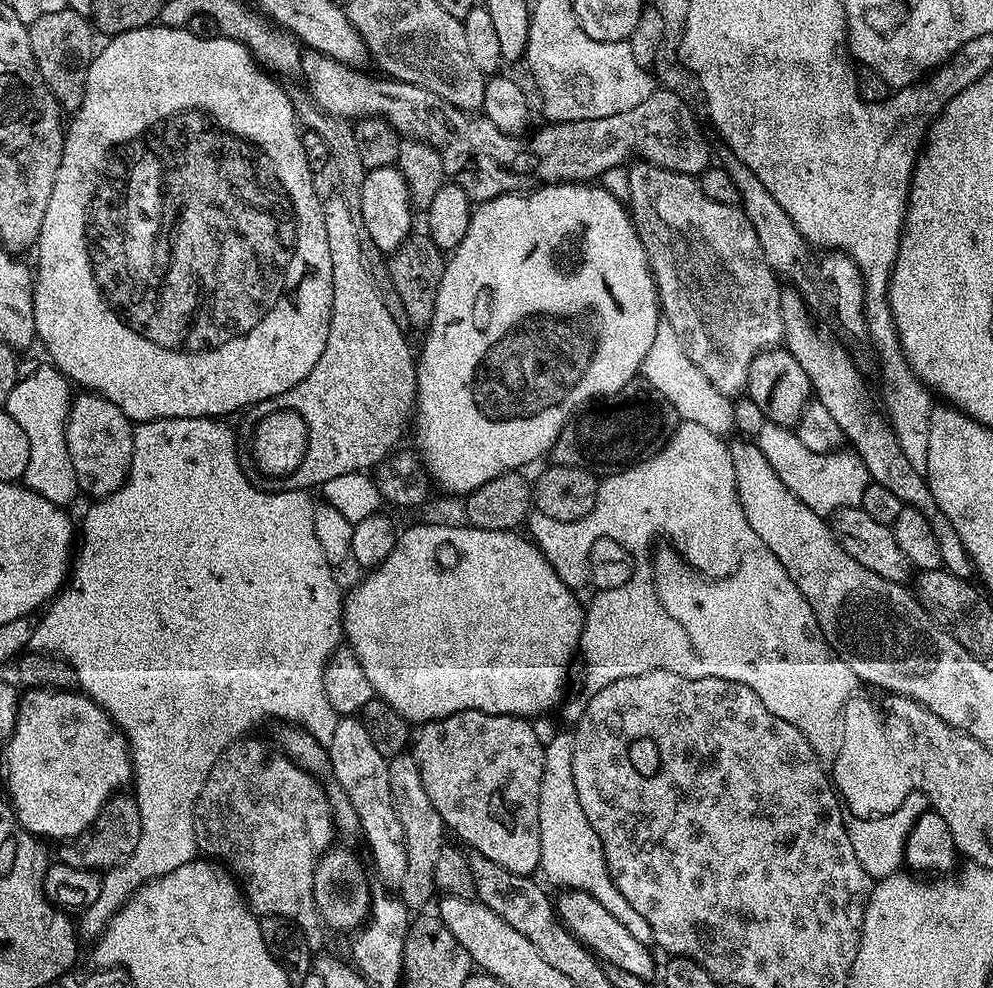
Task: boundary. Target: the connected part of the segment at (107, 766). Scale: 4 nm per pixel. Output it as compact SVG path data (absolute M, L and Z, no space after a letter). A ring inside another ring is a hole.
M27 689L19 697L16 724L3 748L4 788L8 791L6 796L12 811L16 813L16 821L30 835L45 841L63 842L82 834L96 821L106 802L127 789L124 788L127 784L129 787L134 776L128 740L120 727L113 724L105 708L100 708L79 690Z

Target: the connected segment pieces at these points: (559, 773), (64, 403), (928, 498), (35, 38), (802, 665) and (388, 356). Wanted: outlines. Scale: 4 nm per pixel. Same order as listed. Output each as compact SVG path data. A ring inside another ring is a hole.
M560 730L554 742L544 746L544 773L540 787L540 805L538 806L538 826L540 827L540 868L556 884L564 884L565 889L585 892L593 896L601 913L613 920L622 922L638 942L653 943L650 922L626 902L622 890L614 886L602 842L590 826L586 813L582 811L582 802L578 802L578 790L574 790L574 738L572 732Z
M43 362L29 376L21 375L8 395L6 411L26 432L29 439L29 461L22 477L24 487L36 492L57 506L68 506L78 489L74 469L67 453L64 425L68 421L70 407L69 385L66 377L56 369L55 364Z
M783 289L780 293L779 305L784 348L794 356L798 365L806 372L815 399L825 406L834 422L838 422L838 430L842 430L851 451L855 452L858 459L866 466L869 481L878 486L886 486L901 500L903 507L918 510L918 514L922 514L922 518L930 522L930 530L938 542L938 554L944 571L971 581L976 576L976 567L970 554L966 554L966 546L962 546L962 538L958 538L958 530L954 530L950 518L942 514L942 506L934 502L934 494L928 485L927 475L914 470L910 458L906 458L896 437L896 429L892 427L887 415L876 408L849 354L834 339L825 337L816 330L815 319L804 297L797 290Z
M72 8L54 10L54 14L42 14L42 18L28 25L30 50L38 66L44 85L54 94L65 113L74 114L82 106L86 74L92 65L94 28L88 16L82 16Z
M681 421L676 426L676 428L673 429L672 436L668 440L667 446L664 447L663 450L661 450L658 454L654 456L645 457L644 459L641 459L641 461L642 462L638 463L636 466L632 466L626 470L619 469L618 471L615 471L614 473L608 474L608 477L606 477L604 480L602 478L598 482L599 490L595 498L594 509L592 509L590 514L586 516L588 520L592 519L592 536L596 536L596 528L600 528L600 532L604 532L604 535L606 535L606 537L614 538L614 540L621 543L621 545L624 546L626 550L630 550L633 558L642 558L642 552L640 552L640 548L636 548L636 544L638 544L638 541L648 542L648 540L650 540L652 536L656 536L656 534L668 534L668 536L670 536L670 538L672 538L672 540L674 540L674 542L676 542L676 544L678 544L680 548L682 548L682 554L685 556L685 558L690 558L690 562L694 562L694 564L696 564L696 566L700 566L702 570L708 570L710 574L726 574L726 572L730 572L730 570L734 570L734 568L736 568L736 566L738 566L738 564L740 564L740 562L742 562L744 558L752 558L752 556L746 556L746 554L754 554L754 552L758 552L758 554L754 554L754 560L756 560L754 564L758 564L758 568L760 568L760 572L762 572L762 578L764 578L764 584L760 584L760 596L758 596L758 586L756 586L756 590L754 590L754 592L756 592L756 594L754 594L754 596L756 596L756 600L754 600L754 602L756 602L756 604L754 604L754 608L756 608L756 610L752 610L752 618L750 618L750 624L740 624L740 626L734 626L734 624L730 624L730 626L726 626L726 624L724 624L724 626L722 626L722 630L718 630L718 628L714 628L714 630L710 630L710 628L708 628L708 630L706 630L706 638L704 638L704 642L708 642L708 657L704 657L704 654L702 652L702 642L700 642L700 652L698 652L698 650L694 650L692 646L686 646L688 644L688 641L685 640L684 632L681 631L681 629L677 626L669 625L668 616L664 616L664 611L661 611L660 608L658 607L660 594L654 593L651 583L646 581L643 575L634 574L634 578L630 578L630 582L626 582L626 586L618 586L618 590L606 590L605 592L597 591L595 593L596 597L594 597L593 600L590 602L587 601L587 604L586 604L586 611L584 613L584 630L582 634L580 635L580 650L578 653L579 659L581 661L584 659L584 684L586 687L588 687L587 691L589 693L598 692L602 690L603 688L605 688L606 686L610 686L612 682L618 682L622 678L638 678L638 674L650 674L650 670L670 670L670 674L679 674L684 678L723 678L730 682L741 682L742 686L750 686L750 690L754 690L754 694L758 694L758 698L762 698L762 702L766 706L766 710L770 710L770 714L775 714L777 718L782 718L785 720L785 722L790 722L790 726L794 726L796 729L798 729L800 733L802 733L802 735L807 739L808 742L810 742L812 748L815 750L815 756L818 757L819 759L819 765L822 766L824 772L830 773L831 779L834 781L834 787L841 801L843 801L843 803L846 805L847 811L850 813L848 815L845 815L844 825L846 826L846 830L850 834L850 846L854 846L854 854L855 856L858 857L858 862L862 862L862 870L866 870L866 874L868 876L871 876L873 881L881 880L882 878L886 878L887 876L892 876L896 872L901 871L902 865L904 864L904 847L906 846L906 842L908 841L908 835L910 834L910 830L914 826L914 822L918 822L918 818L921 816L922 813L925 812L926 810L925 805L923 803L921 803L922 805L915 804L915 802L909 802L906 804L899 805L899 807L897 807L894 811L892 811L892 813L890 814L890 818L882 818L877 823L862 822L860 819L863 816L872 816L872 708L908 708L908 712L912 712L912 707L914 707L916 704L912 700L908 700L904 696L894 696L891 694L884 694L884 695L881 695L879 698L873 698L873 697L868 697L868 696L856 696L848 704L848 699L850 699L851 696L855 694L856 687L861 687L862 681L860 681L858 677L854 674L854 670L850 670L850 666L846 666L846 662L844 661L844 659L841 658L839 654L837 654L837 652L832 647L830 647L830 645L826 642L826 638L822 634L822 626L818 626L818 618L814 614L814 610L810 606L810 602L806 602L806 598L802 594L802 590L798 590L798 586L794 586L794 582L790 578L790 574L786 574L786 570L782 566L782 562L778 562L778 560L774 558L773 551L770 550L768 546L766 546L762 538L760 538L759 536L756 535L756 533L754 533L754 530L750 529L750 524L747 521L745 511L742 508L741 499L738 498L737 479L734 473L734 464L733 464L733 456L731 452L731 447L729 446L729 443L721 435L716 435L710 432L710 430L706 429L705 426L694 424L694 422L686 423L684 421ZM732 532L746 532L746 534L740 534L740 536L748 536L748 538L746 538L746 541L742 540L742 542L744 542L744 544L742 544L742 548L746 548L746 550L740 550L740 554L742 554L742 556L738 554L738 550L736 550L736 552L730 552L730 554L728 554L728 560L726 560L726 542L730 542L730 540L732 540L732 542L736 542L736 534L732 534ZM736 554L738 554L738 564L736 564ZM668 640L672 640L672 648L664 648L667 646ZM839 742L840 742L840 753L838 753Z
M382 298L376 300L376 304L380 304L380 308L372 308L372 312L368 312L368 308L364 308L364 312L352 312L352 316L356 316L356 320L352 320L356 328L348 332L348 340L344 340L344 336L336 336L336 324L330 322L330 334L326 334L326 350L322 350L322 358L314 362L314 370L310 370L308 379L286 390L286 394L263 400L247 409L247 416L259 420L280 409L297 412L305 420L308 445L301 465L289 474L292 477L292 490L316 490L320 488L316 480L325 484L330 482L330 478L338 478L342 474L367 473L375 469L377 464L401 447L400 439L407 428L409 431L416 407L417 361L414 359L414 348L412 352L404 337L405 329L400 328L394 318L390 318L388 311L384 312L386 305Z

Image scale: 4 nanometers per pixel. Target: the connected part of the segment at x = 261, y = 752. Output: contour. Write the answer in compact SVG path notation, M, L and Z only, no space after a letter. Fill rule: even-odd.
M252 739L237 740L221 754L218 762L214 762L192 816L196 846L205 857L225 860L220 862L230 869L244 893L248 907L257 917L284 916L300 925L301 929L309 930L318 924L316 902L312 897L316 864L333 847L332 835L338 832L332 820L332 807L325 785L320 785L313 773L299 768L288 756L272 756L270 745Z

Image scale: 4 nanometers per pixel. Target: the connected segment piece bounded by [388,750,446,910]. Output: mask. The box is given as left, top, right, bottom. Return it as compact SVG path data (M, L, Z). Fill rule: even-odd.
M411 751L388 760L390 774L390 794L394 798L394 806L398 814L398 822L402 822L402 834L406 838L406 875L398 885L398 899L410 910L427 909L428 903L437 895L438 889L434 882L434 865L438 862L438 854L446 846L446 829L442 814L434 806L430 794L426 794L426 786L422 786L422 774L418 770L418 762Z

